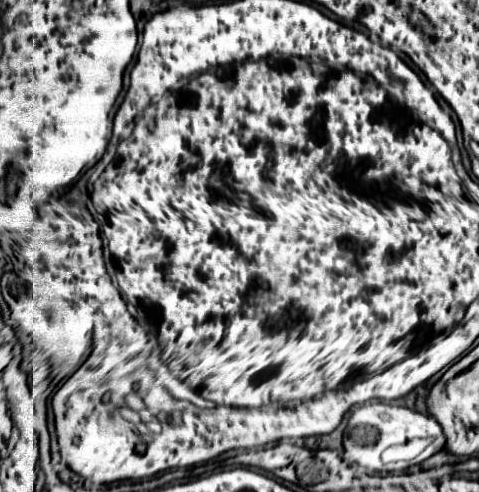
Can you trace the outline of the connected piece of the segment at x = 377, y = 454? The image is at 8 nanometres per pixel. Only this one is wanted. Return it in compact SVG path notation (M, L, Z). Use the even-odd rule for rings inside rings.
M370 401L362 407L356 407L348 419L344 433L344 459L352 465L360 465L372 471L404 471L410 463L406 461L388 461L382 453L394 445L408 443L412 439L436 439L440 437L440 445L446 445L446 437L438 421L434 421L428 413L418 413L402 405L390 405L384 401ZM368 431L368 435L366 435Z

